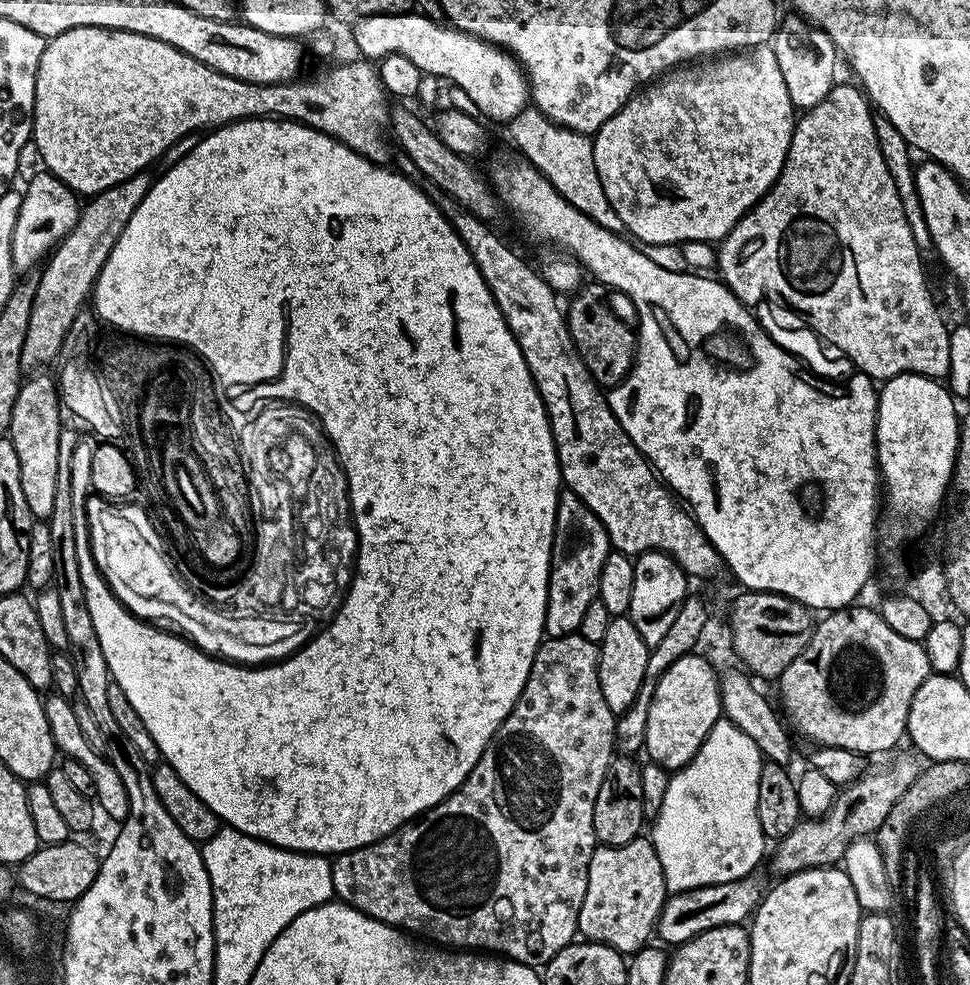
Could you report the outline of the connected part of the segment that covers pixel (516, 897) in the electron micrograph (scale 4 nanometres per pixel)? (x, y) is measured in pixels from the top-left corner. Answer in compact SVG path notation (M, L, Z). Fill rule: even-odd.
M578 634L545 639L534 654L532 669L526 678L526 686L522 686L518 702L510 710L502 726L498 726L494 738L485 746L482 758L478 758L474 770L470 770L464 783L440 804L435 804L415 820L403 824L389 836L383 836L382 839L361 848L339 853L332 860L332 891L335 899L341 904L357 908L362 914L380 920L383 924L391 924L394 928L427 938L437 945L451 946L456 950L483 950L488 954L499 954L501 957L516 960L519 964L529 964L535 969L549 964L554 954L558 954L558 950L573 943L578 936L578 914L586 898L590 858L598 847L594 834L594 802L598 798L598 786L602 786L602 778L614 755L616 734L617 713L612 712L610 706L606 706L606 698L602 698L602 686L598 682L599 661L598 645L586 642L586 638Z

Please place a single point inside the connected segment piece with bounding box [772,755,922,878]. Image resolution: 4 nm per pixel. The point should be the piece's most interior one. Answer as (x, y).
(860, 808)

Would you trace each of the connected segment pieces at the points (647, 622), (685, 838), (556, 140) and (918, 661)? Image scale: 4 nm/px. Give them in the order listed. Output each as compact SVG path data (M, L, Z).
M644 552L634 560L634 591L630 598L627 616L630 622L642 634L642 642L648 644L649 649L658 646L662 638L666 638L670 626L674 626L674 618L678 618L678 610L682 606L685 596L689 595L690 577L688 573L674 562L664 552Z
M721 718L706 734L698 754L686 767L671 773L666 798L654 814L650 839L662 862L664 881L669 893L685 892L711 884L725 884L751 876L764 856L766 837L758 826L758 778L762 755L759 747L734 722Z
M534 106L520 111L508 122L508 128L515 146L523 155L521 157L543 173L560 196L564 196L580 213L586 214L594 223L616 236L625 237L629 233L625 222L618 217L617 211L606 198L601 179L598 178L597 166L594 164L593 144L589 135L558 126L552 120L546 119Z
M853 607L851 610L832 610L827 613L828 616L824 621L817 623L815 627L812 629L812 637L810 638L810 642L806 646L806 650L802 650L802 654L798 654L798 658L794 658L794 662L790 662L790 666L786 666L786 670L780 676L778 681L778 687L780 687L780 700L784 703L784 710L782 708L783 715L787 717L789 720L792 719L792 724L797 728L798 731L801 732L804 736L809 736L810 739L813 740L813 745L822 747L822 748L841 748L842 750L850 750L851 752L859 752L861 754L869 754L868 752L888 752L891 753L896 743L901 739L902 741L906 736L906 729L908 726L908 711L910 710L910 702L914 698L914 694L918 694L918 686L922 686L922 682L926 682L926 678L932 672L932 667L930 666L930 662L928 661L928 655L926 654L926 650L924 649L923 643L918 640L911 640L910 638L902 638L902 634L897 634L895 630L890 630L890 626L886 626L886 622L883 618L880 617L879 611L875 607L872 608L856 608Z

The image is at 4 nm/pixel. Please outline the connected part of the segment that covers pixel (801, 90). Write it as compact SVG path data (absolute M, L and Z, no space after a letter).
M788 14L779 21L774 39L770 44L778 58L782 78L786 82L786 91L790 93L793 109L807 110L818 106L826 94L830 94L833 84L837 83L836 59L838 53L834 42L824 31L809 24L799 14Z

